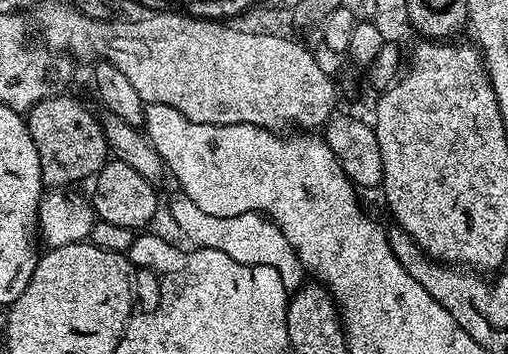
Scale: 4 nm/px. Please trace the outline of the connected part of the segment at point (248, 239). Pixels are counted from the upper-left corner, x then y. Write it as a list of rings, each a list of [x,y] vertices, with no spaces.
[[[177,197],[170,203],[170,215],[178,226],[178,231],[187,239],[187,244],[204,249],[216,249],[220,253],[228,253],[232,261],[240,261],[252,265],[268,265],[280,273],[280,281],[284,281],[287,292],[293,293],[303,286],[304,268],[299,263],[292,245],[286,243],[284,233],[265,215],[257,211],[245,211],[240,217],[212,217],[212,213],[204,213],[204,209],[196,209],[192,201],[185,197]]]

